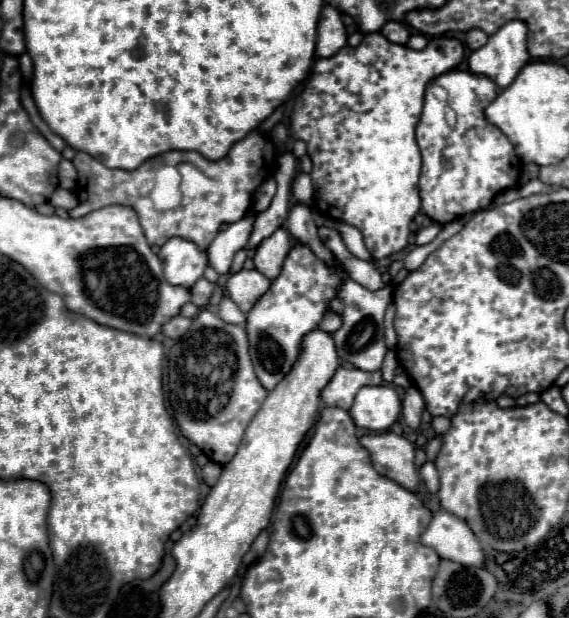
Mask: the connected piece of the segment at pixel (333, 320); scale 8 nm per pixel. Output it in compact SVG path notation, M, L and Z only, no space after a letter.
M329 311L329 313L325 315L325 319L323 319L323 327L321 327L321 329L323 329L325 333L331 333L331 335L333 335L337 329L341 329L341 325L343 325L341 315Z

